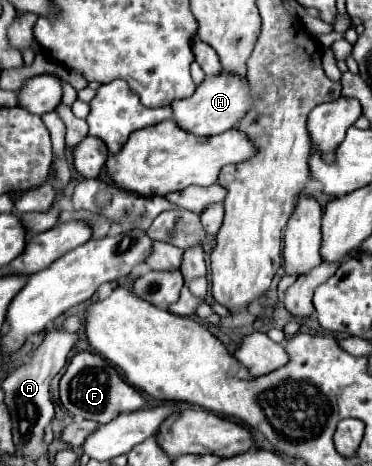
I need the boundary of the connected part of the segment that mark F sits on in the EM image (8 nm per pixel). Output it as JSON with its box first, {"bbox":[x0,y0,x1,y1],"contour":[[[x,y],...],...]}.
{"bbox":[60,352,146,424],"contour":[[[80,352],[72,356],[64,376],[60,378],[60,400],[76,418],[88,418],[98,424],[108,424],[122,412],[132,412],[146,406],[144,396],[134,386],[126,384],[114,366],[92,352]]]}

